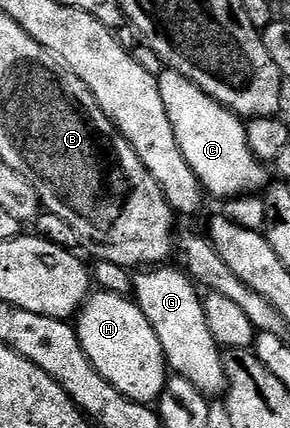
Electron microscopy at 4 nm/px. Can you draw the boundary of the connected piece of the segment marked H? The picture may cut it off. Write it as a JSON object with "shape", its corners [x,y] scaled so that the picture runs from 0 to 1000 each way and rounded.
{"shape":[[[441,692],[307,694],[283,731],[259,745],[266,790],[324,862],[345,867],[386,902],[400,902],[455,939],[524,944],[566,911],[572,848],[531,773],[510,769],[503,738]]]}

